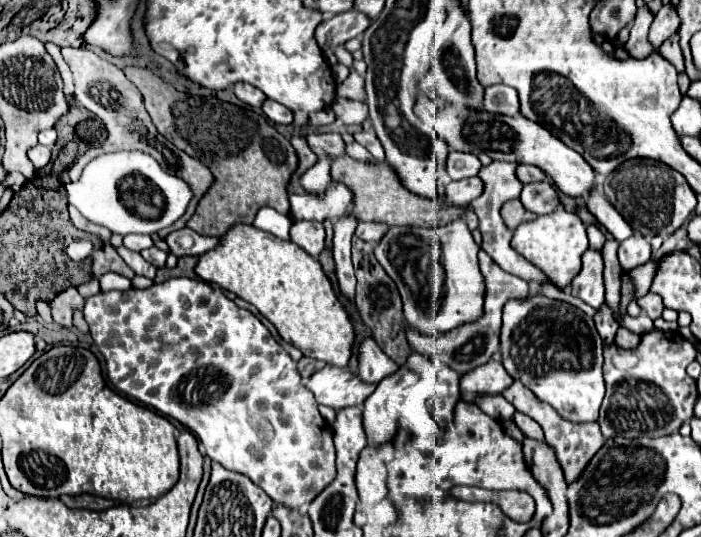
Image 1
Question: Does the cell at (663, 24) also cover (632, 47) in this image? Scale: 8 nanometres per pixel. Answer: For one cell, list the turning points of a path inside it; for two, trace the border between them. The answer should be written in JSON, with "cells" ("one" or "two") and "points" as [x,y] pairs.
{"cells":"two","points":[[654,15],[654,20],[651,24],[648,37],[651,41],[651,44],[653,44],[653,46],[657,50]]}

